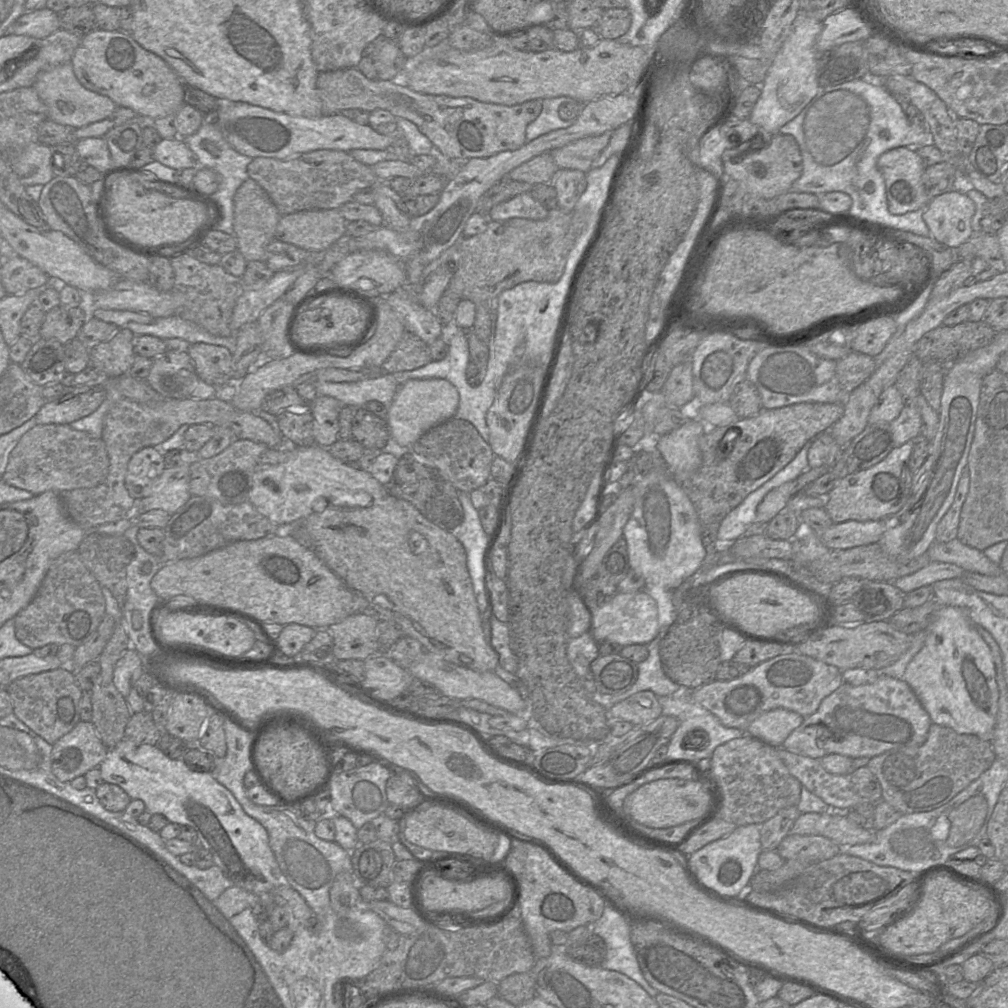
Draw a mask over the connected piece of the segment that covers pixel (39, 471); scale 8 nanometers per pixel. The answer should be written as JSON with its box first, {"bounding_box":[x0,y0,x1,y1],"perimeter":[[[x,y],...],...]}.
{"bounding_box":[4,424,109,495],"perimeter":[[[68,424],[36,425],[22,435],[9,454],[4,481],[33,495],[92,488],[107,477],[109,457],[101,438],[72,429]]]}

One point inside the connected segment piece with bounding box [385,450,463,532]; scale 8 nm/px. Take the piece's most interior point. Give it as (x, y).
(413, 480)

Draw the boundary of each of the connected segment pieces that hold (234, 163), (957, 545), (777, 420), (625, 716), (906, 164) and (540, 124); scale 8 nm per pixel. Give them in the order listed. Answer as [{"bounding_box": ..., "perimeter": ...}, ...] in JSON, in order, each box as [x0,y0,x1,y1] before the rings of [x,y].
[{"bounding_box":[183,112,253,237],"perimeter":[[[215,112],[206,113],[206,116],[204,117],[204,122],[199,130],[190,136],[186,136],[185,138],[183,138],[183,140],[196,155],[199,167],[213,170],[219,175],[219,186],[217,190],[213,194],[211,194],[220,204],[223,214],[223,219],[218,224],[216,229],[235,237],[235,231],[233,228],[233,199],[237,189],[249,178],[247,168],[253,158],[238,153],[223,138],[221,130],[217,125]]]},{"bounding_box":[927,538,1003,577],"perimeter":[[[957,538],[947,543],[935,542],[927,551],[930,562],[950,563],[975,572],[997,577],[1003,574],[998,564],[990,561],[981,551],[964,545]]]},{"bounding_box":[678,403,844,572],"perimeter":[[[800,403],[761,411],[758,415],[740,418],[723,427],[705,427],[705,432],[699,439],[702,455],[701,466],[687,480],[678,482],[691,500],[700,524],[700,534],[706,551],[700,572],[709,571],[715,565],[718,565],[720,542],[717,539],[717,532],[721,520],[751,492],[758,489],[791,462],[807,443],[819,434],[829,432],[843,413],[844,406],[841,403]]]},{"bounding_box":[607,690,662,727],"perimeter":[[[649,690],[630,695],[607,710],[611,718],[619,718],[638,727],[642,727],[662,715],[658,697]]]},{"bounding_box":[877,147,930,214],"perimeter":[[[898,147],[884,152],[877,167],[885,181],[888,210],[904,214],[926,207],[930,201],[922,184],[925,166],[916,151]]]},{"bounding_box":[526,96,587,142],"perimeter":[[[568,96],[543,99],[540,115],[526,128],[527,142],[533,141],[534,139],[552,131],[565,129],[573,125],[574,121],[563,120],[559,114],[560,106],[569,102],[577,102],[582,105],[583,109],[587,105],[587,103],[577,101]]]}]

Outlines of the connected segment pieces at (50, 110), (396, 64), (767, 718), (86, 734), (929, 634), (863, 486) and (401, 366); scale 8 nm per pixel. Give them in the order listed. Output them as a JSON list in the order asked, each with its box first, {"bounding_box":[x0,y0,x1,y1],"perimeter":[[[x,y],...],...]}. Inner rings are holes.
[{"bounding_box":[32,62,117,129],"perimeter":[[[70,62],[43,71],[32,86],[45,104],[49,120],[76,129],[106,119],[117,108],[110,98],[83,87],[76,78]]]},{"bounding_box":[357,34,406,81],"perimeter":[[[381,34],[365,47],[357,69],[368,79],[392,81],[406,72],[406,57],[397,42]]]},{"bounding_box":[746,708,804,747],"perimeter":[[[776,708],[763,713],[748,727],[746,734],[773,747],[783,747],[790,733],[801,725],[804,717],[796,712]]]},{"bounding_box":[51,720,107,782],"perimeter":[[[81,720],[52,745],[51,770],[60,781],[70,782],[98,768],[107,751],[93,723]]]},{"bounding_box":[904,606,999,742],"perimeter":[[[954,606],[941,608],[926,628],[922,649],[908,663],[904,680],[929,714],[932,723],[992,742],[999,708],[999,688],[990,648],[974,626],[979,625],[970,621],[964,609]]]},{"bounding_box":[825,440,913,523],"perimeter":[[[913,440],[894,446],[890,453],[876,465],[848,474],[827,494],[825,510],[833,523],[849,520],[860,522],[886,519],[899,512],[907,501],[912,484],[908,460],[913,449]]]},{"bounding_box":[382,332,432,374],"perimeter":[[[406,332],[382,365],[384,374],[411,371],[432,361],[429,345],[416,335]]]}]

